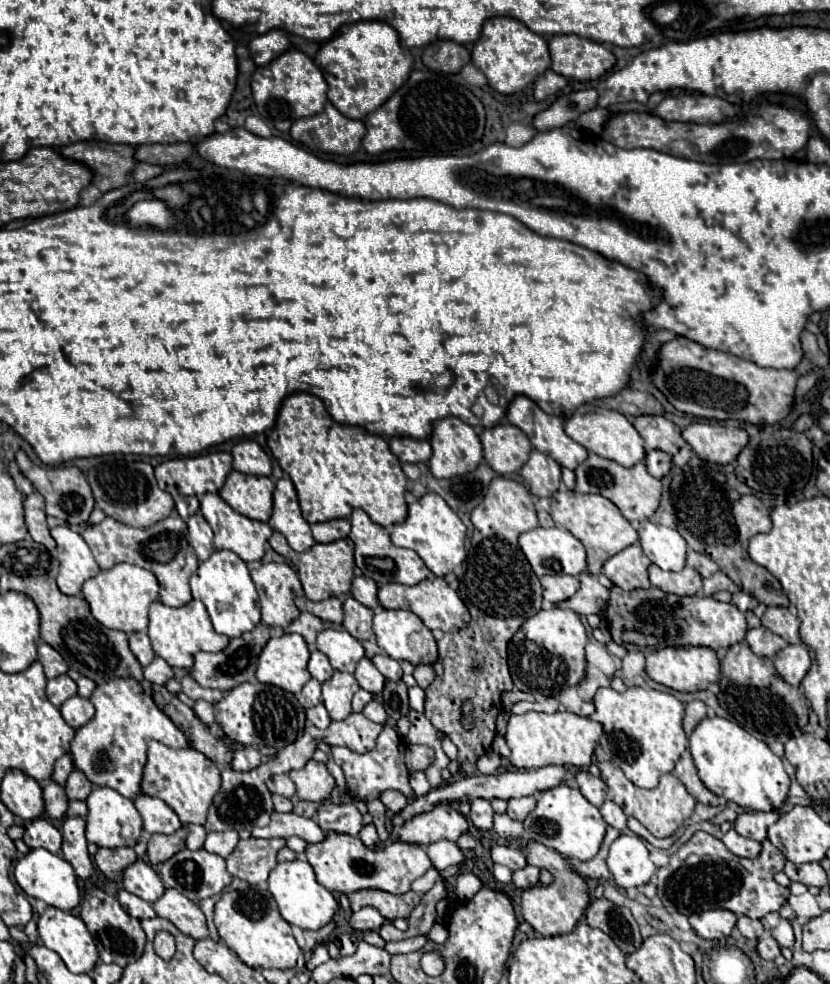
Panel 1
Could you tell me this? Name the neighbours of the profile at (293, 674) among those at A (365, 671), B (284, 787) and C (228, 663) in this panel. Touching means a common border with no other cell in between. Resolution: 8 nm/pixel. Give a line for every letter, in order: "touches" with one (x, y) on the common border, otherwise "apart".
A: apart
B: apart
C: touches (260, 655)

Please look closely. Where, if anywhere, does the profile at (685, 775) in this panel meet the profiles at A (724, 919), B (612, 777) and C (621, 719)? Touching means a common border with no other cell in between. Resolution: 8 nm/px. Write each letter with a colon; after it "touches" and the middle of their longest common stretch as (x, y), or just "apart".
A: apart
B: touches (684, 787)
C: touches (678, 760)

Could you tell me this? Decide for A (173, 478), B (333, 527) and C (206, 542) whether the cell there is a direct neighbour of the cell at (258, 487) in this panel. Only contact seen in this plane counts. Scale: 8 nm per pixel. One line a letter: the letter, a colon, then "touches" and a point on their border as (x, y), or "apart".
A: touches (224, 481)
B: apart
C: apart

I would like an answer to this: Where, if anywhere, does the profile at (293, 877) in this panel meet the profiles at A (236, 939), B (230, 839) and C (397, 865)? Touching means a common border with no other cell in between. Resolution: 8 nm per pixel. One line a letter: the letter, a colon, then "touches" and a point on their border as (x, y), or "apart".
A: touches (278, 909)
B: apart
C: touches (317, 880)

